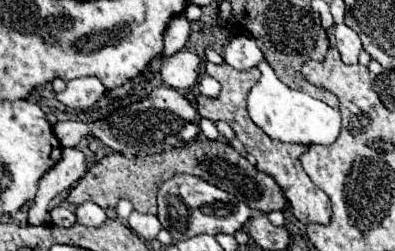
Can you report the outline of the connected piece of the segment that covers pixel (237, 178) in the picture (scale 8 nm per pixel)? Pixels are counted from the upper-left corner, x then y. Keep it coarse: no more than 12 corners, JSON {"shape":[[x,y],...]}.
{"shape":[[195,140],[159,156],[109,154],[67,194],[79,206],[119,198],[155,214],[159,186],[199,176],[273,212],[275,180],[225,140]]}

